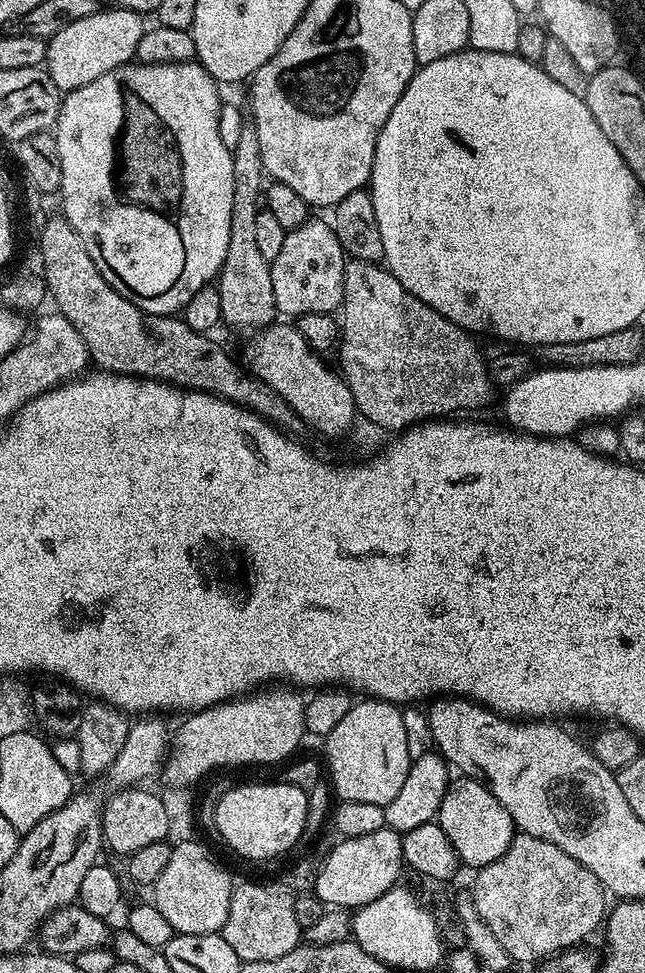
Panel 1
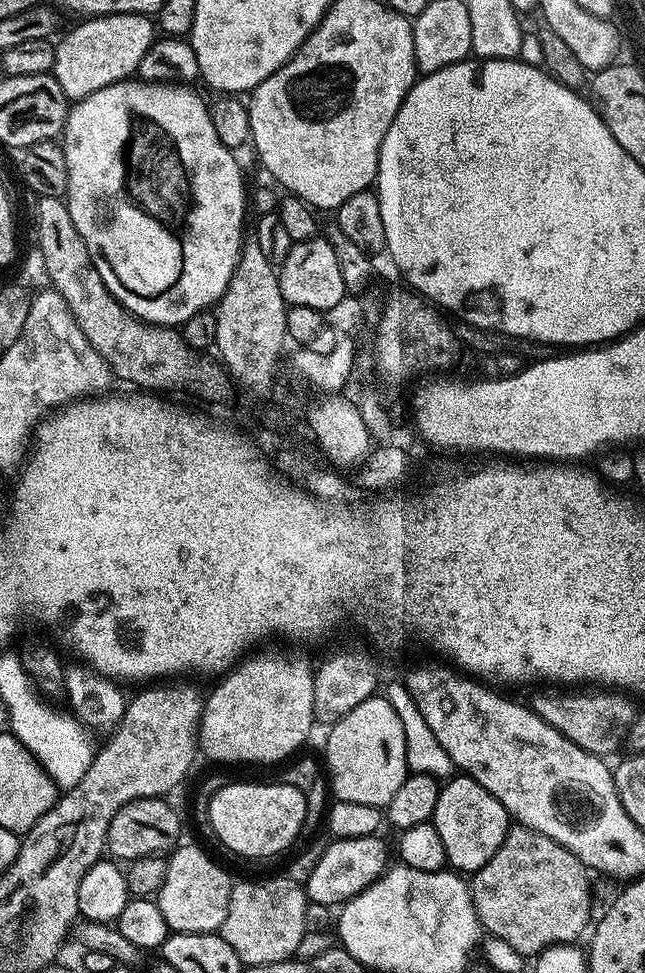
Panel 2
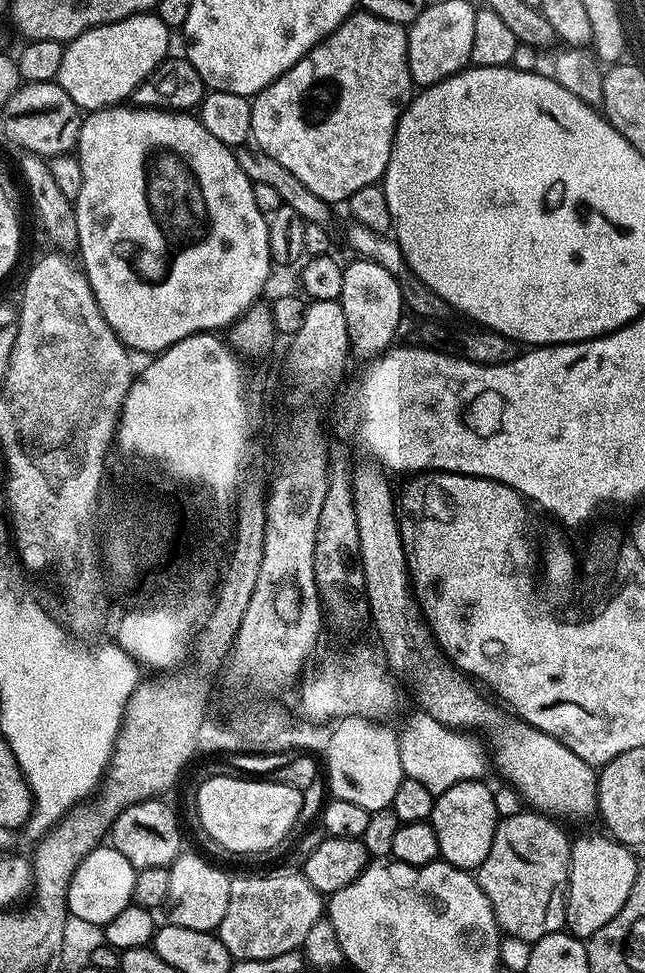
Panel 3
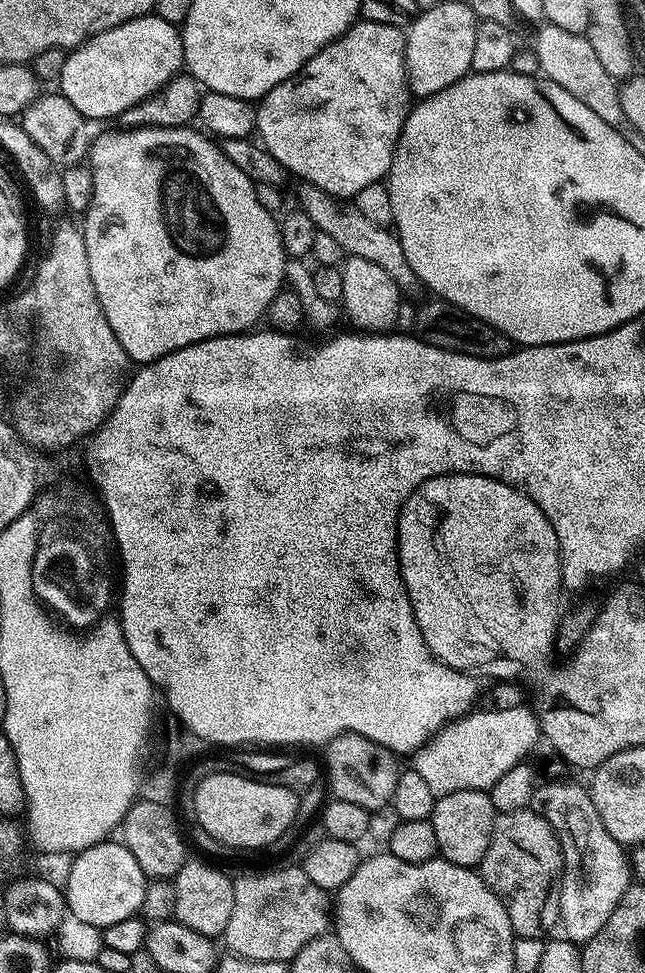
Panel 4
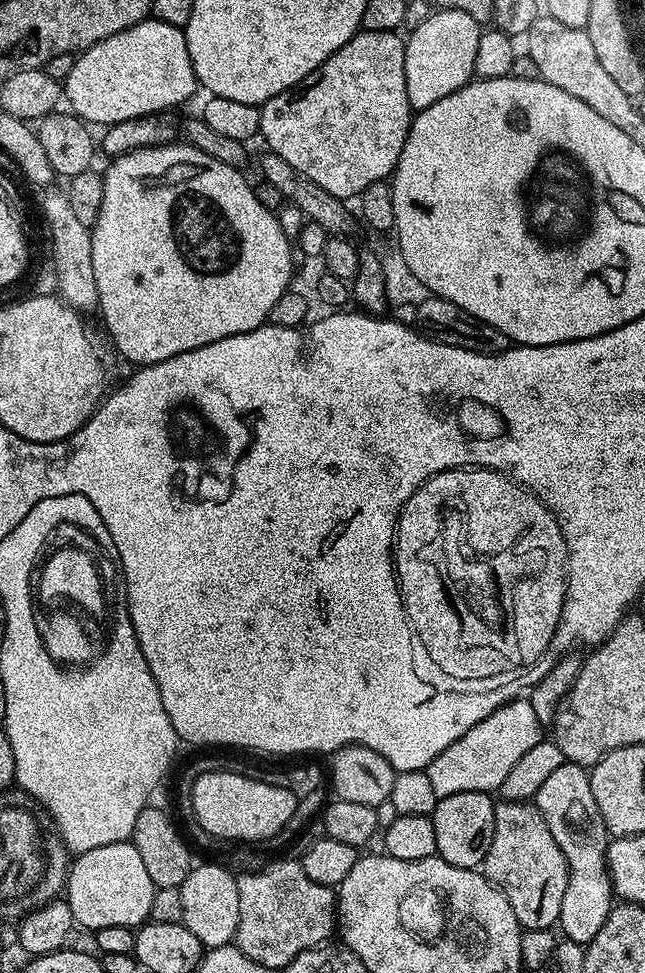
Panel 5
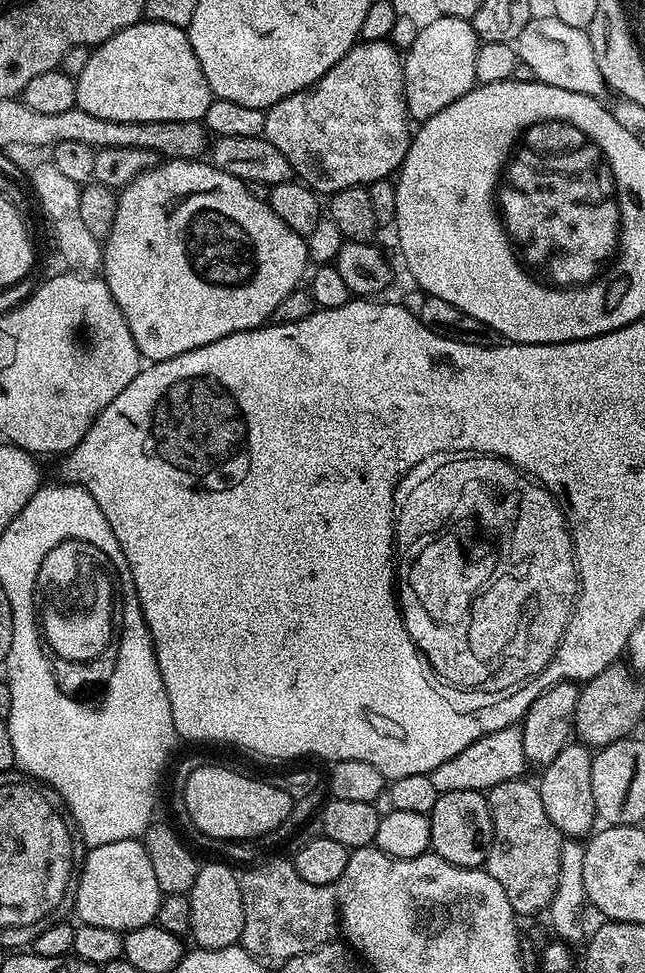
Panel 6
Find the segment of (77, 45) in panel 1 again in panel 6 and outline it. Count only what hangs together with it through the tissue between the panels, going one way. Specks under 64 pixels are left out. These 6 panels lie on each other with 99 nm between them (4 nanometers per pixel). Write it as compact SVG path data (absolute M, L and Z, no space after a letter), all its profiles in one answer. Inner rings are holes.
M141 22L103 40L89 51L82 74L75 77L76 107L88 114L118 123L203 121L214 99L212 87L202 74L202 66L188 41L187 31L169 24Z

